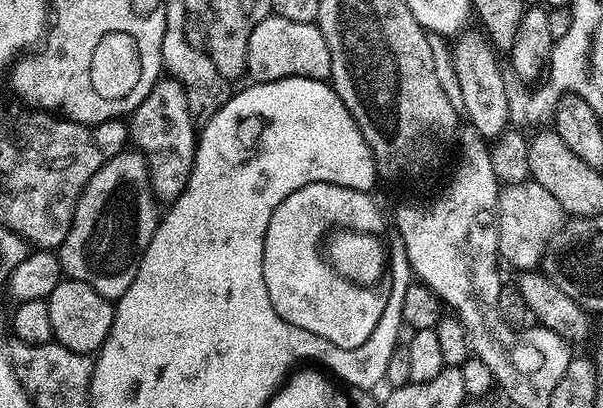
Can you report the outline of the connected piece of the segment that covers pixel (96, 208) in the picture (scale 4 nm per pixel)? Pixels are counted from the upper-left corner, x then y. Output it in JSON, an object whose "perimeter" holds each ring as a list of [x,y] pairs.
{"perimeter":[[[141,151],[130,152],[116,154],[103,163],[100,171],[96,171],[96,175],[92,175],[92,179],[86,184],[76,203],[72,227],[64,243],[56,250],[63,274],[69,280],[88,283],[88,287],[111,299],[122,297],[124,291],[132,287],[132,279],[136,279],[144,251],[148,251],[152,235],[160,220],[160,208],[158,209],[160,201],[150,184],[150,167],[146,162],[146,155]]]}

